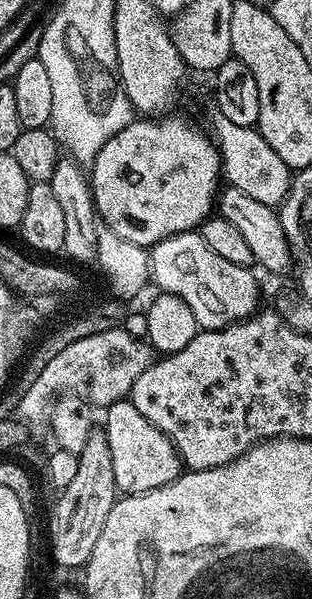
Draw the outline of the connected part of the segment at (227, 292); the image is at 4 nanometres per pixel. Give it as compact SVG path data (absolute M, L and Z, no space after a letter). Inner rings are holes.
M183 231L152 244L148 264L152 270L151 282L157 283L165 295L182 297L194 312L197 328L217 331L232 323L241 323L255 315L261 306L260 287L251 275L253 272L218 257L196 231Z

